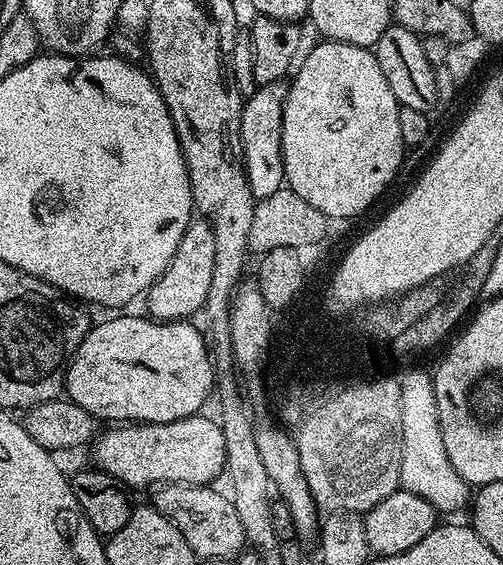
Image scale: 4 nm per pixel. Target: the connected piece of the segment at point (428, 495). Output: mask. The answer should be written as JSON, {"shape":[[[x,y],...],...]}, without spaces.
{"shape":[[[411,367],[404,375],[400,374],[398,380],[401,385],[401,433],[403,434],[399,478],[402,490],[417,493],[417,497],[425,497],[425,501],[429,501],[429,505],[433,505],[439,513],[455,511],[466,503],[468,506],[469,484],[459,476],[457,469],[453,469],[453,461],[449,461],[449,453],[445,453],[445,441],[441,441],[441,425],[432,372]]]}

